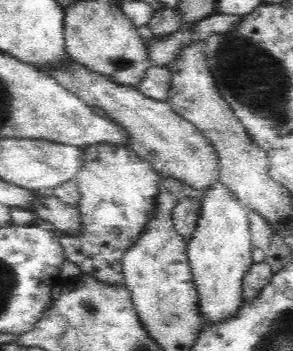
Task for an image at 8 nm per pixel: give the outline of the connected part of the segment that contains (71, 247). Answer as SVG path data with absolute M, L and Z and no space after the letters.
M95 145L83 148L87 163L77 178L82 201L79 205L77 233L58 233L64 257L79 266L82 273L94 277L104 287L123 289L123 259L146 235L160 211L164 181L147 161L127 147Z

